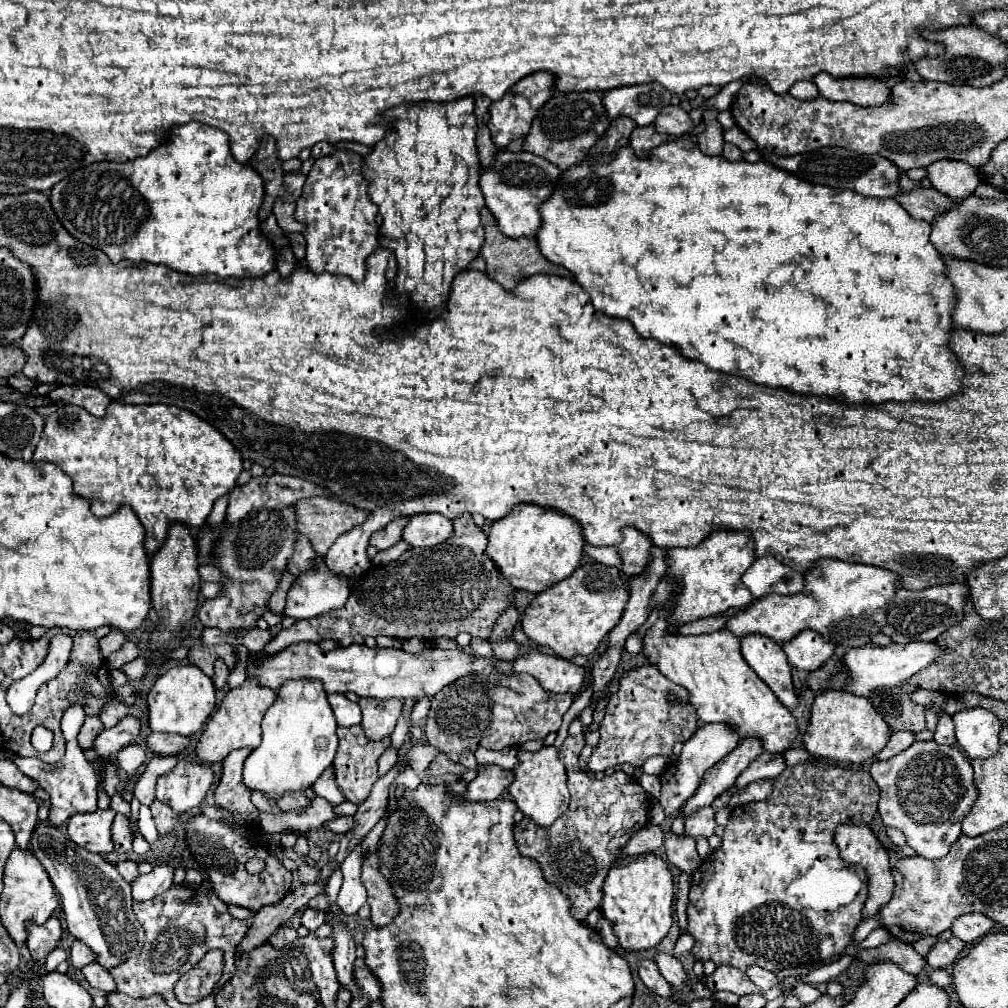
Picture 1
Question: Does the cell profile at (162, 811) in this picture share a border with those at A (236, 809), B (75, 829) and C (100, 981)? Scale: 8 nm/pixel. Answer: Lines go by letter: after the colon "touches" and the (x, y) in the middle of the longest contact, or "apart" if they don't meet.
A: apart
B: apart
C: apart

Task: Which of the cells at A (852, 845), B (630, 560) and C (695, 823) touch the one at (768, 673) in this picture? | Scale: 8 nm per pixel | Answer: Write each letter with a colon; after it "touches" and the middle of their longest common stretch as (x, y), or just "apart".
A: apart
B: apart
C: apart

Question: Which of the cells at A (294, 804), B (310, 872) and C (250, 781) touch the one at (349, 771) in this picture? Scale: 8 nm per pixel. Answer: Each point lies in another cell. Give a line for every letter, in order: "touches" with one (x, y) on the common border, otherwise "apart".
A: apart
B: apart
C: touches (337, 745)

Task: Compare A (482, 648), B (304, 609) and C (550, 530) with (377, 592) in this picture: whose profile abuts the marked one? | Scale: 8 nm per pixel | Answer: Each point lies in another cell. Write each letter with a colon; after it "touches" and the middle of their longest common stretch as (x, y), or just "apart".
A: touches (480, 637)
B: touches (325, 612)
C: touches (496, 564)

